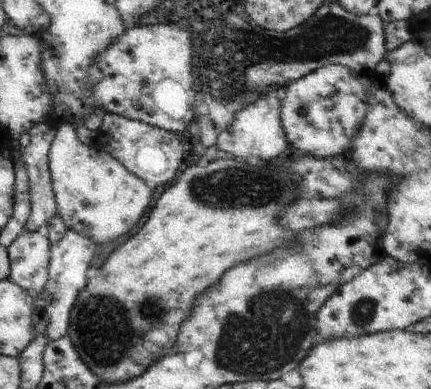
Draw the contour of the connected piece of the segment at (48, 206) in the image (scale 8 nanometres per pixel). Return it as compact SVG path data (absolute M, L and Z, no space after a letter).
M43 122L28 130L30 142L26 148L19 146L19 157L26 166L29 179L31 214L24 230L38 231L51 217L58 214L49 170L48 154L55 140L56 130Z

